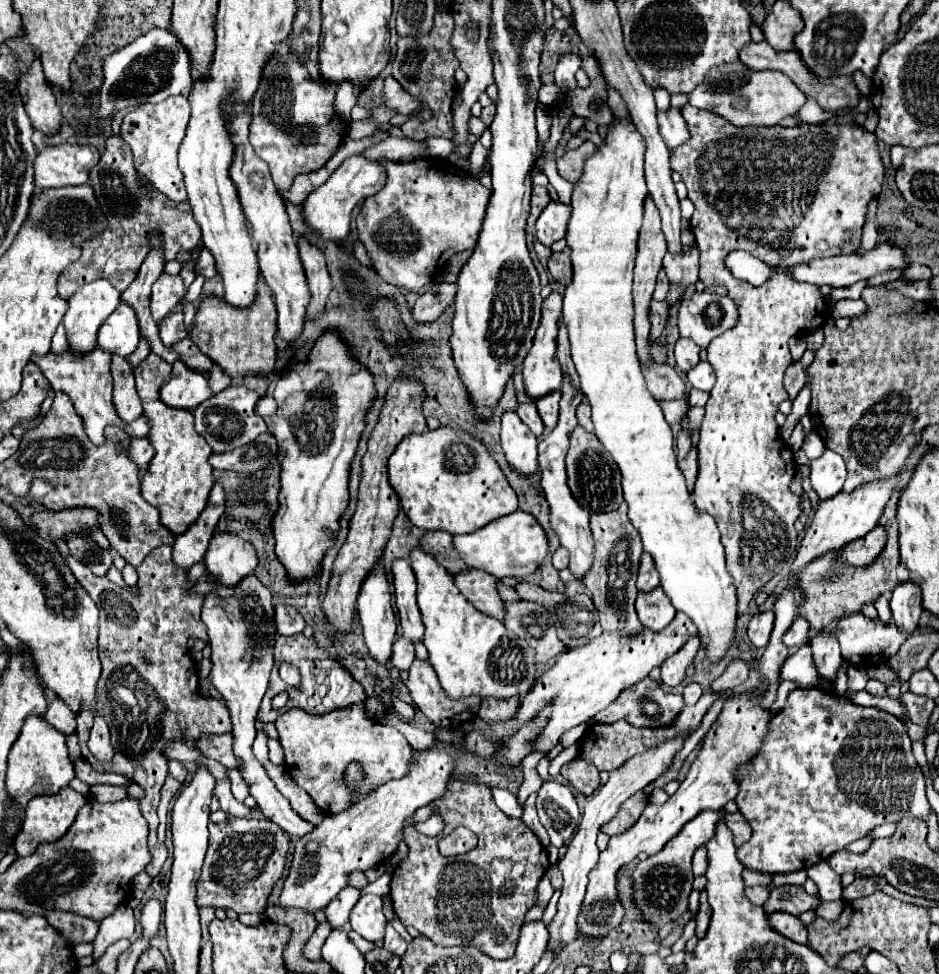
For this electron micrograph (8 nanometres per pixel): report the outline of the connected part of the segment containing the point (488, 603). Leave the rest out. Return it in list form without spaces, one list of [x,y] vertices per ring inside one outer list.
[[[465,569],[465,571],[455,573],[453,577],[459,591],[475,609],[503,621],[503,601],[497,593],[499,579],[479,569]]]

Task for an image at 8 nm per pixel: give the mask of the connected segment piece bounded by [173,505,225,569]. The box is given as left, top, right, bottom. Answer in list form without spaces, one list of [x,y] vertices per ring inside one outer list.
[[[207,505],[199,519],[181,535],[175,537],[173,559],[179,567],[189,569],[193,563],[203,561],[207,545],[213,537],[215,525],[219,523],[225,507],[223,505]]]

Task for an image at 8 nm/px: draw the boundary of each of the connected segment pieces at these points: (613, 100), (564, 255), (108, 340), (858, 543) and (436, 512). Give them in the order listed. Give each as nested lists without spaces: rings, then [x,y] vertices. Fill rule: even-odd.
[[[607,86],[607,89],[607,104],[612,112],[620,119],[627,119],[627,117],[629,117],[629,112],[620,94],[610,86]]]
[[[563,249],[563,251],[559,251],[559,253],[553,253],[553,255],[549,257],[547,269],[549,269],[551,277],[553,277],[557,283],[561,283],[561,285],[571,283],[573,269],[571,269],[571,259],[569,259],[569,249]]]
[[[121,303],[113,315],[99,327],[97,343],[115,355],[127,357],[135,351],[139,343],[139,325],[137,325],[137,315],[127,303]]]
[[[879,523],[865,537],[859,537],[859,539],[847,543],[847,547],[843,547],[843,551],[835,551],[835,557],[843,565],[869,567],[875,563],[877,555],[881,555],[885,543],[887,543],[887,531]]]
[[[439,427],[427,433],[407,435],[407,439],[403,439],[399,447],[393,451],[393,455],[389,457],[387,467],[389,467],[389,483],[395,489],[401,509],[405,511],[409,521],[419,529],[447,531],[451,535],[473,533],[485,527],[487,523],[491,523],[493,519],[517,511],[517,495],[507,483],[503,471],[489,455],[489,451],[463,429]]]

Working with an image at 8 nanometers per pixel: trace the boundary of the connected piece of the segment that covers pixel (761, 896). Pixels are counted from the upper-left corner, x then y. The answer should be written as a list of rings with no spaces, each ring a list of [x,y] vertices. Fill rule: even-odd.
[[[747,887],[745,893],[747,893],[747,897],[749,897],[749,901],[751,901],[753,905],[763,905],[763,903],[767,901],[769,889],[767,889],[767,887]]]

